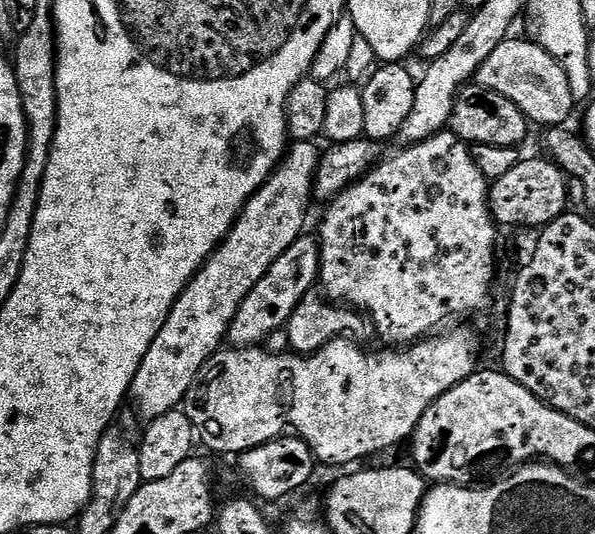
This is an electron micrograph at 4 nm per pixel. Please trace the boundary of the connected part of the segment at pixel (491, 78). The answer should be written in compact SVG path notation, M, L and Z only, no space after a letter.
M514 38L503 41L479 69L476 83L513 101L534 125L541 124L543 128L566 125L575 106L572 77L542 45L530 41Z

